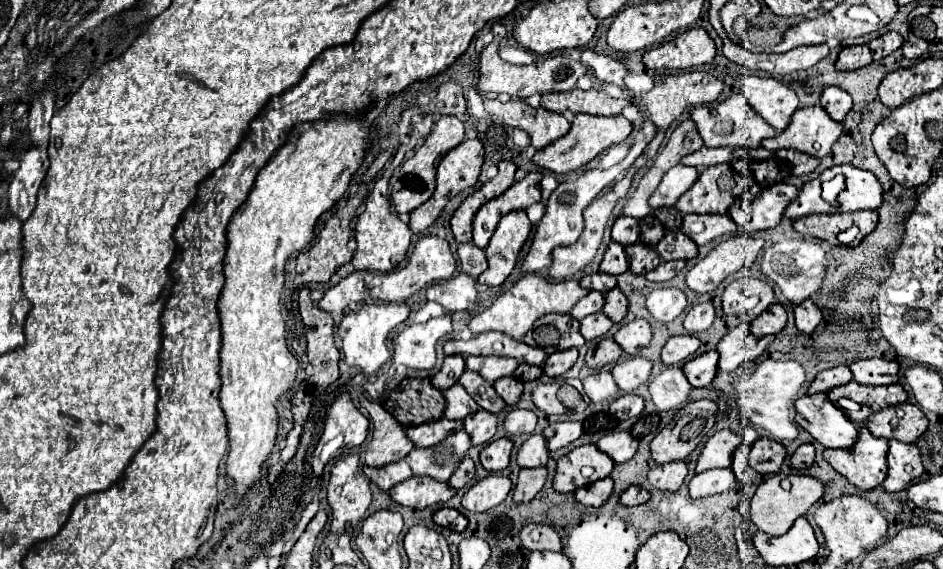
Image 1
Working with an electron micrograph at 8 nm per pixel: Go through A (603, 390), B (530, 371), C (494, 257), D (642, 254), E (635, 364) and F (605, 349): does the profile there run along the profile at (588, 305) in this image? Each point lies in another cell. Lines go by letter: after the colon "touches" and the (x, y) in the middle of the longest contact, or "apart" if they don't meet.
A: apart
B: apart
C: apart
D: apart
E: apart
F: apart

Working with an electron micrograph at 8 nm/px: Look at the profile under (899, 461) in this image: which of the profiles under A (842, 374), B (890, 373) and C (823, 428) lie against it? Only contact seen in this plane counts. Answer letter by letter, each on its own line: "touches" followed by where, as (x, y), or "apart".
A: apart
B: apart
C: apart

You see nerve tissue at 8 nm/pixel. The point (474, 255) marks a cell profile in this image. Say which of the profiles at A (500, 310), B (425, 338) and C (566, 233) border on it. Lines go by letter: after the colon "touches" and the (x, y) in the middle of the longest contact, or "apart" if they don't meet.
A: apart
B: apart
C: apart

